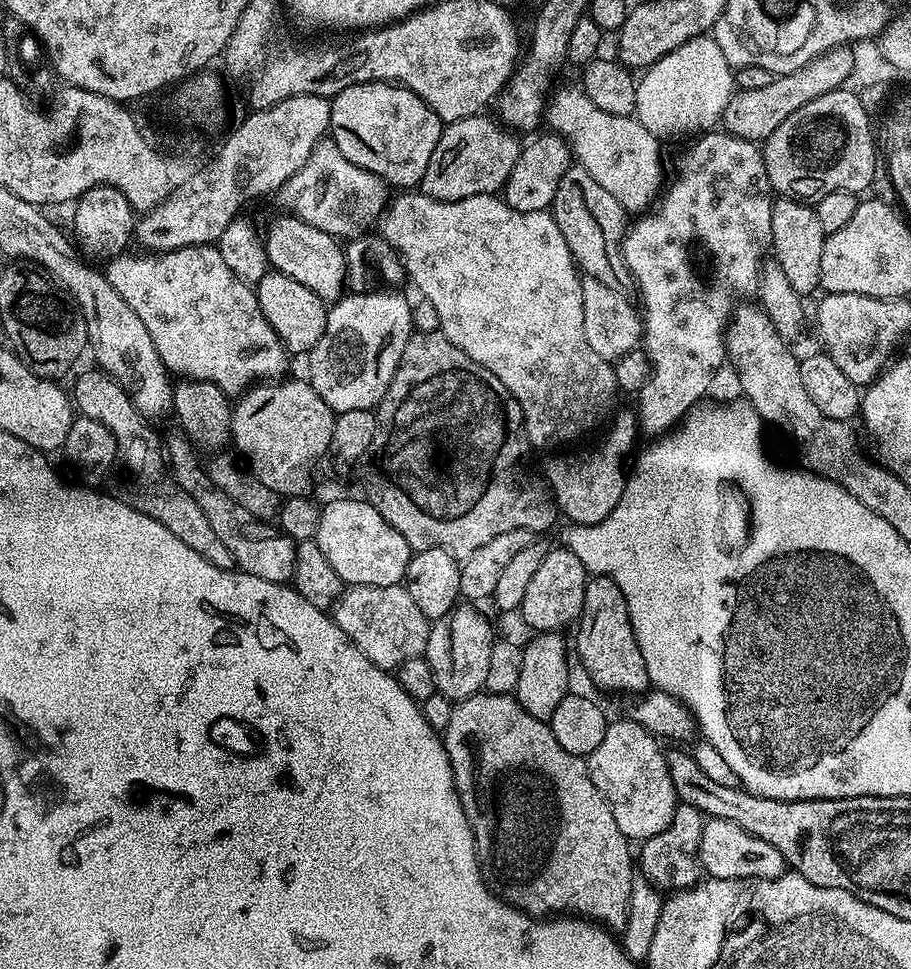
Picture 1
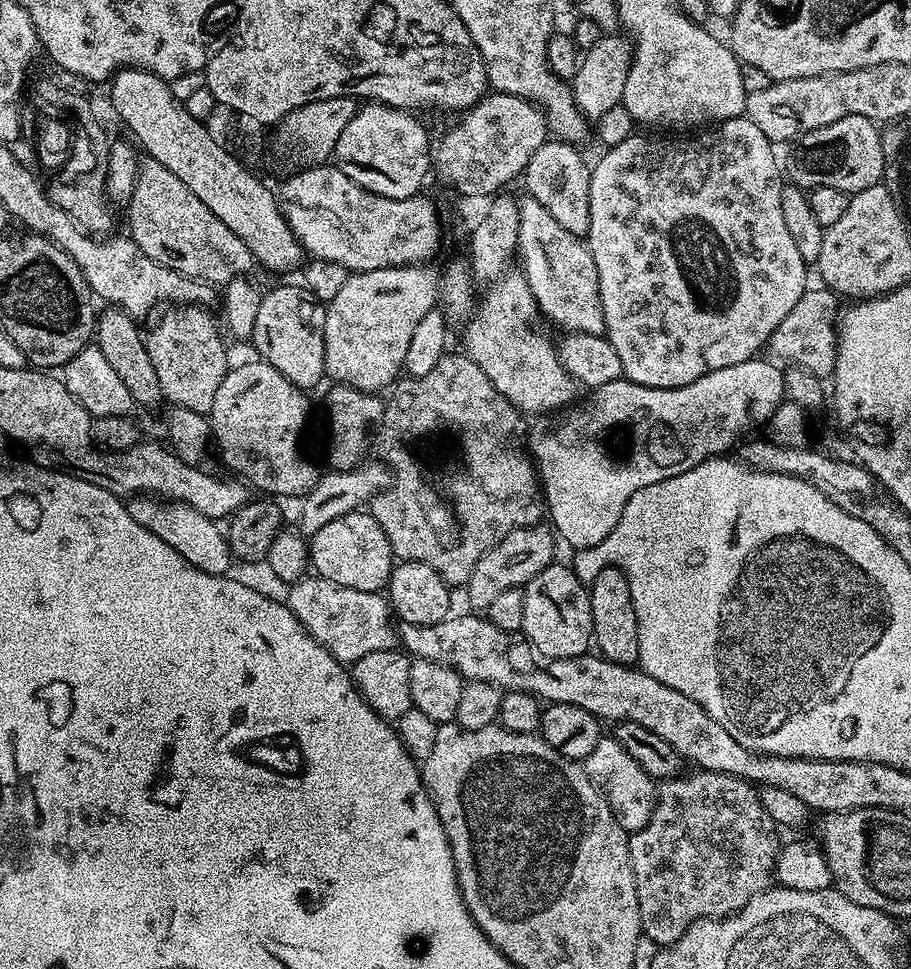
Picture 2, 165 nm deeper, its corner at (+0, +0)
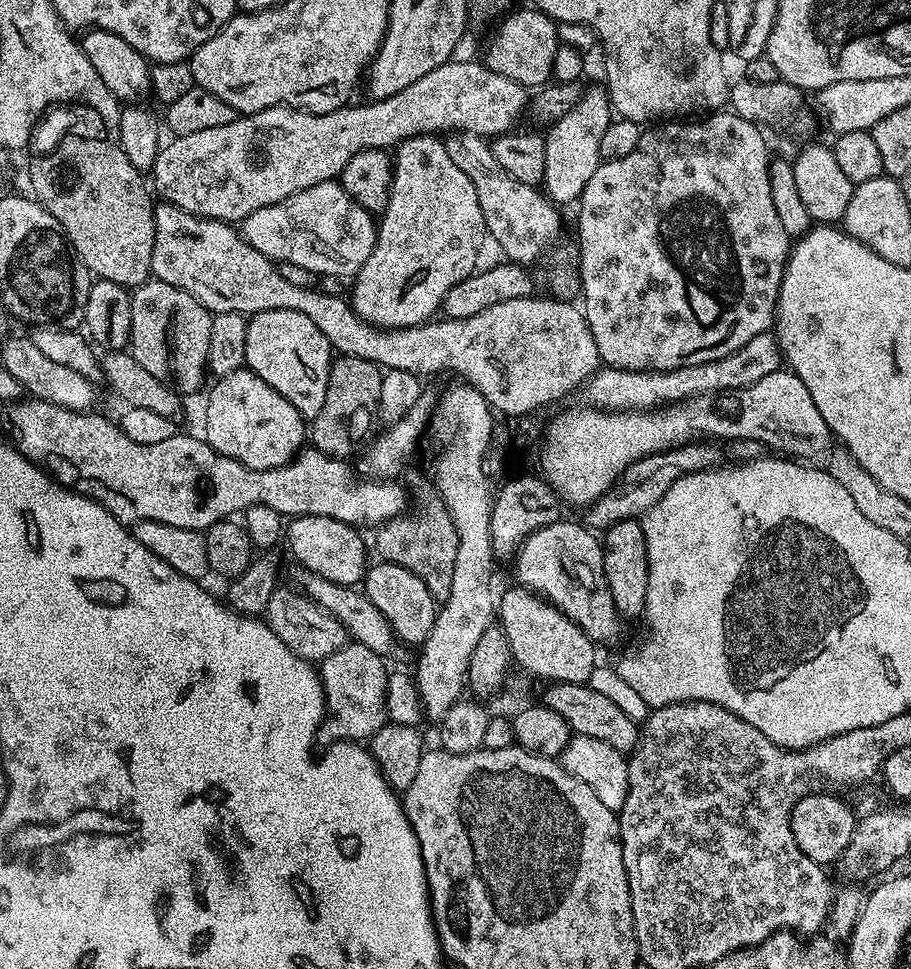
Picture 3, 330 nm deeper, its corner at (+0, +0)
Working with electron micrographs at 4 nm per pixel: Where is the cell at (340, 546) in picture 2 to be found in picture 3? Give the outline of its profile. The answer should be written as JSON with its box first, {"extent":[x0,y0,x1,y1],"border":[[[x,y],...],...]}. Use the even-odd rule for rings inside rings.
{"extent":[286,516,369,586],"border":[[[298,516],[289,519],[286,524],[286,544],[292,551],[294,559],[300,563],[299,567],[305,572],[313,572],[330,582],[338,582],[349,586],[356,586],[364,579],[364,573],[369,567],[368,552],[364,549],[364,540],[360,537],[361,529],[359,527],[338,522],[329,516]]]}

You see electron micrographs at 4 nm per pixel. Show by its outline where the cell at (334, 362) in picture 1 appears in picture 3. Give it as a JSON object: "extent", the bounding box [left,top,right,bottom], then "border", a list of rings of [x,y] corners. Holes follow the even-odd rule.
{"extent":[350,134,486,329],"border":[[[429,134],[426,136],[411,136],[408,140],[401,141],[394,149],[392,185],[388,191],[388,204],[378,216],[374,250],[370,250],[370,258],[366,258],[366,262],[356,271],[355,277],[351,281],[351,284],[353,283],[352,296],[350,295],[352,311],[357,312],[367,324],[382,329],[409,328],[415,324],[422,324],[433,319],[441,311],[450,286],[458,286],[458,282],[462,282],[477,271],[479,264],[476,263],[480,260],[480,251],[484,248],[484,240],[486,241],[486,229],[482,218],[482,206],[478,206],[478,193],[474,190],[474,182],[470,182],[470,178],[466,174],[462,174],[462,169],[452,161],[450,154],[446,154],[443,139],[439,135]]]}

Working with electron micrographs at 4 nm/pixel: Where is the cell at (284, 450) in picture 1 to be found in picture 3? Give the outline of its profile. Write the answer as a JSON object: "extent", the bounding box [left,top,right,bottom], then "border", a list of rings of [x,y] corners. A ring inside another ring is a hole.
{"extent":[203,367,306,470],"border":[[[248,367],[234,370],[230,374],[219,377],[212,389],[209,387],[208,405],[204,408],[203,439],[207,440],[215,452],[220,452],[226,458],[234,458],[234,462],[242,462],[242,466],[254,470],[270,470],[283,464],[289,464],[306,444],[306,421],[304,417],[274,390],[274,386],[266,386],[258,374],[254,374]]]}

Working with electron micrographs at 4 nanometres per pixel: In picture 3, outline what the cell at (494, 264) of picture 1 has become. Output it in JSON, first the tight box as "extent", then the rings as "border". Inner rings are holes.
{"extent":[242,180,377,277],"border":[[[336,180],[318,182],[318,186],[310,186],[306,190],[298,190],[298,194],[290,194],[282,202],[269,208],[254,210],[242,221],[242,235],[246,243],[254,246],[262,254],[266,254],[273,262],[285,260],[294,262],[294,266],[302,266],[302,270],[315,272],[317,277],[348,276],[355,277],[356,271],[363,266],[366,258],[370,258],[370,250],[374,250],[377,221],[373,213],[367,212]]]}

